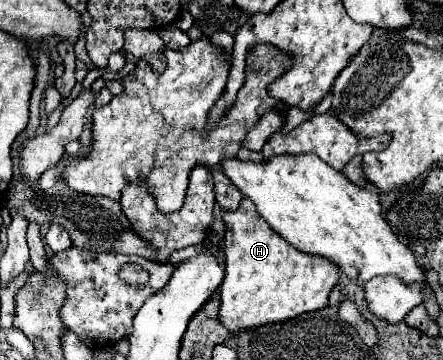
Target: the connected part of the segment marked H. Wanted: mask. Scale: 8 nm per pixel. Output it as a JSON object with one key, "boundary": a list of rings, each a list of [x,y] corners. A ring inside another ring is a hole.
{"boundary":[[[242,198],[238,210],[224,214],[226,276],[220,286],[220,318],[230,332],[282,322],[328,304],[328,294],[340,278],[340,268],[324,256],[296,250],[256,212],[250,198]]]}

